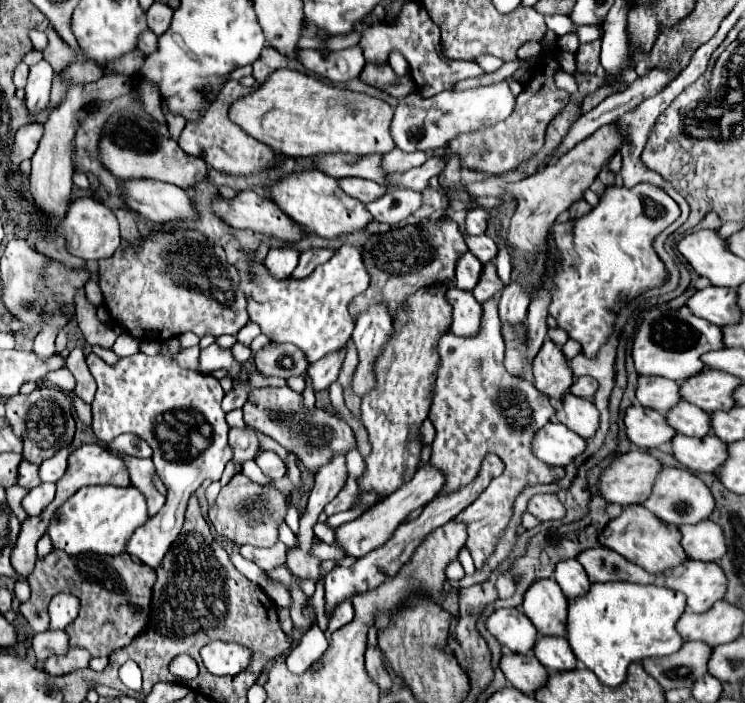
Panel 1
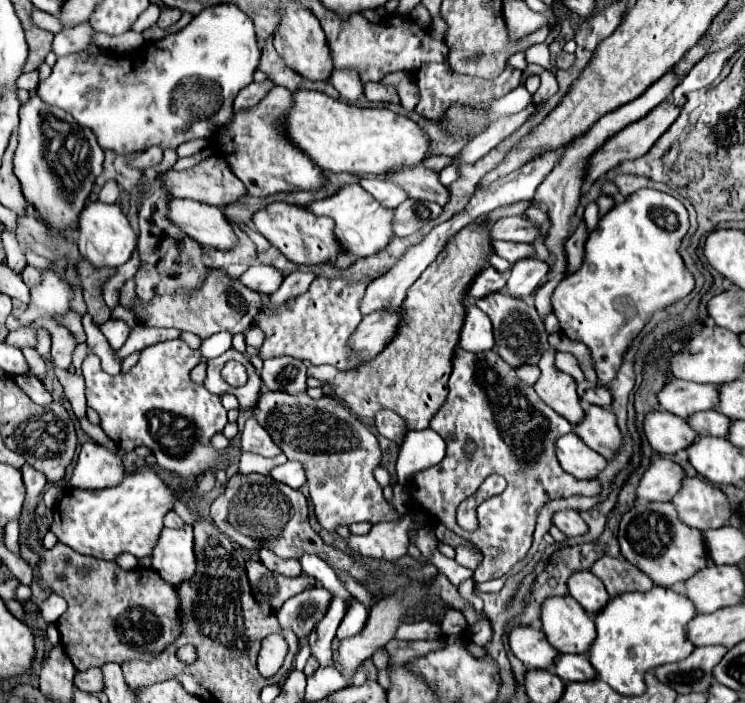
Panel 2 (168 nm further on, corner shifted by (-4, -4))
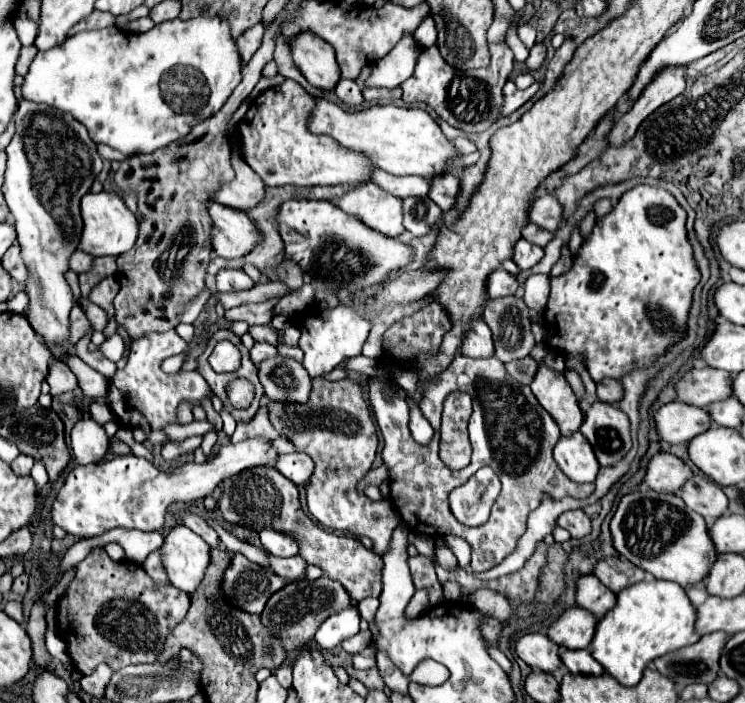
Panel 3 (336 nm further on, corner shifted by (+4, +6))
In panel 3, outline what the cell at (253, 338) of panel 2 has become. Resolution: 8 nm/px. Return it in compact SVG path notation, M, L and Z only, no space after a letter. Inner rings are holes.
M251 327L249 329L249 335L255 339L255 341L267 341L271 345L277 345L277 333L271 329L271 327Z

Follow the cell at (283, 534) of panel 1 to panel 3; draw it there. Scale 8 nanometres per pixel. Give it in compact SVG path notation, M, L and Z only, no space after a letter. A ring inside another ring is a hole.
M349 607L321 623L319 631L315 633L315 643L319 645L319 649L329 651L335 649L341 641L353 637L355 633L359 633L359 611L355 607Z

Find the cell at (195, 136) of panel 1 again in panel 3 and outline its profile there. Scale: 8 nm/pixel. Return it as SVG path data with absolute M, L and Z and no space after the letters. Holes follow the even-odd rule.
M291 79L275 85L261 93L257 101L251 103L245 121L239 123L239 133L243 139L243 159L245 163L269 185L363 185L371 181L375 165L363 153L343 149L333 137L315 135L307 129L315 99Z

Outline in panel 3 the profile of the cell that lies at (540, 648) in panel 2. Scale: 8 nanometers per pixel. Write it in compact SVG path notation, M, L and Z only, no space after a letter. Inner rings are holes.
M527 633L519 637L515 645L515 653L533 669L555 673L563 663L559 657L559 647L541 633Z

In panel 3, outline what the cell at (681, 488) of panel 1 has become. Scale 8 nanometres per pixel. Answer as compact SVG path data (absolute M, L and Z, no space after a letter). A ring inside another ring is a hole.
M701 475L691 477L679 491L679 497L685 501L687 507L691 507L699 515L703 515L703 519L707 521L709 527L727 509L727 497L725 497L723 489Z

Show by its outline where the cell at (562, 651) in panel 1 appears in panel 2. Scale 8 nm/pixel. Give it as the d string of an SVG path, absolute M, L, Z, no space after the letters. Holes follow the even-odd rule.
M585 653L581 655L557 655L553 663L553 671L563 681L587 681L595 677L595 669L591 667Z

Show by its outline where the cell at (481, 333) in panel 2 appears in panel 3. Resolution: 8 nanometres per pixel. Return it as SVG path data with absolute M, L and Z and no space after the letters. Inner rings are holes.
M475 319L471 331L463 337L461 353L471 359L487 359L495 355L493 339L491 339L491 329L483 319Z

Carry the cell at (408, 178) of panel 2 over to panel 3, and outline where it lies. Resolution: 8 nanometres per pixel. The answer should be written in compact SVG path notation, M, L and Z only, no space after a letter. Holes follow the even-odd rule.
M447 173L445 177L435 177L431 179L431 191L429 197L443 209L449 211L459 195L459 177L453 173Z

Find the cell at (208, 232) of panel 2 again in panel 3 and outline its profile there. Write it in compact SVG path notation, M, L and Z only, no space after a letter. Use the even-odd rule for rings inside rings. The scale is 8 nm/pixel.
M211 203L209 213L215 223L213 245L219 257L227 261L245 257L263 241L261 231L243 211L229 209L219 203Z

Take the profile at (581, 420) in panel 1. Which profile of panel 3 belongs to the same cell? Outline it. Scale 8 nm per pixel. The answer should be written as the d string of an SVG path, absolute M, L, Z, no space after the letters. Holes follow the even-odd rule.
M595 401L579 431L591 443L601 467L615 465L631 449L629 417L617 405Z

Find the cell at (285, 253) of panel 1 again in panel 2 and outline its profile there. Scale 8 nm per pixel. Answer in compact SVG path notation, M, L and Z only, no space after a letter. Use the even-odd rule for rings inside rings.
M259 263L259 265L249 267L239 279L241 279L243 285L247 285L249 289L259 291L259 293L265 293L265 295L271 295L271 293L275 293L275 291L281 287L285 275L283 275L283 271L279 271L279 269L273 267L273 265L263 265L263 263Z

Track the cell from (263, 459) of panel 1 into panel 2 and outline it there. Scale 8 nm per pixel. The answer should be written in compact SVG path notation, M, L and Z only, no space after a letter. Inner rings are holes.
M287 461L285 465L277 465L277 467L271 469L269 475L271 475L275 481L285 483L285 485L289 485L289 487L293 487L293 489L301 489L301 485L307 481L305 471L303 471L301 463L297 463L297 461Z

